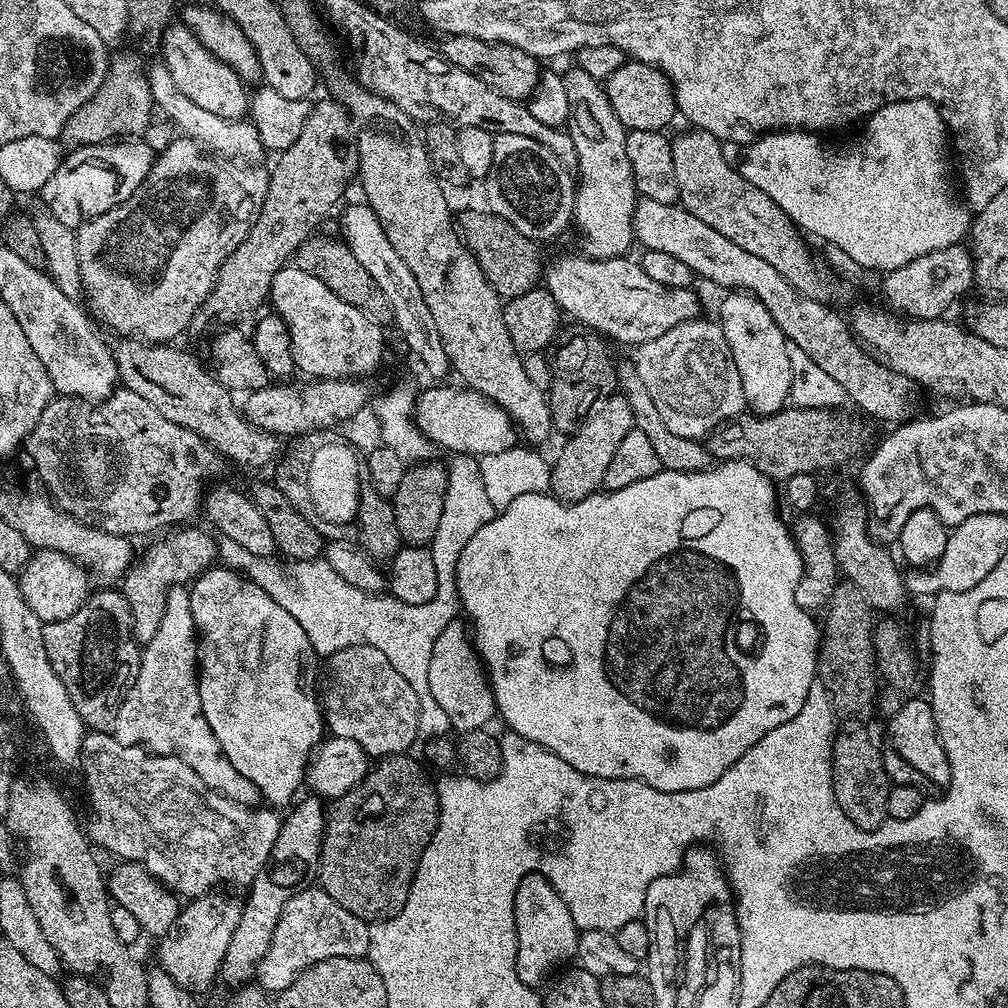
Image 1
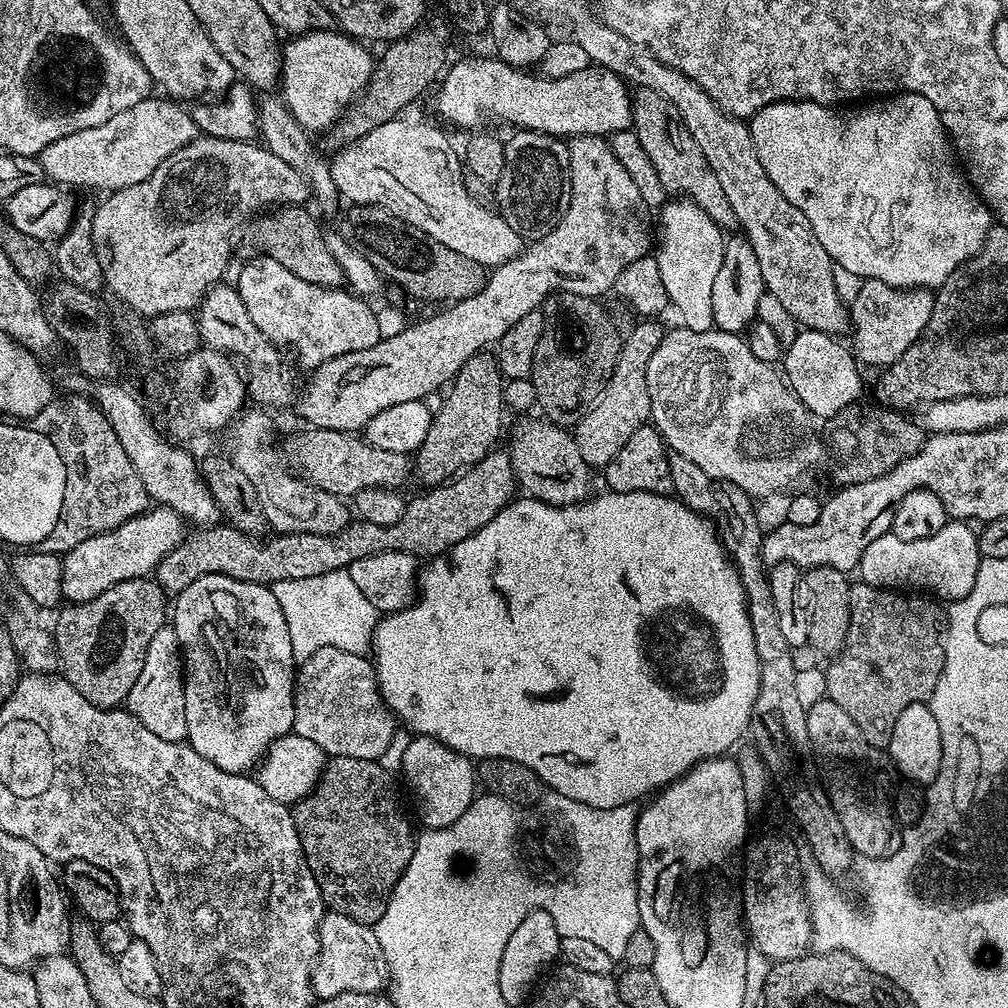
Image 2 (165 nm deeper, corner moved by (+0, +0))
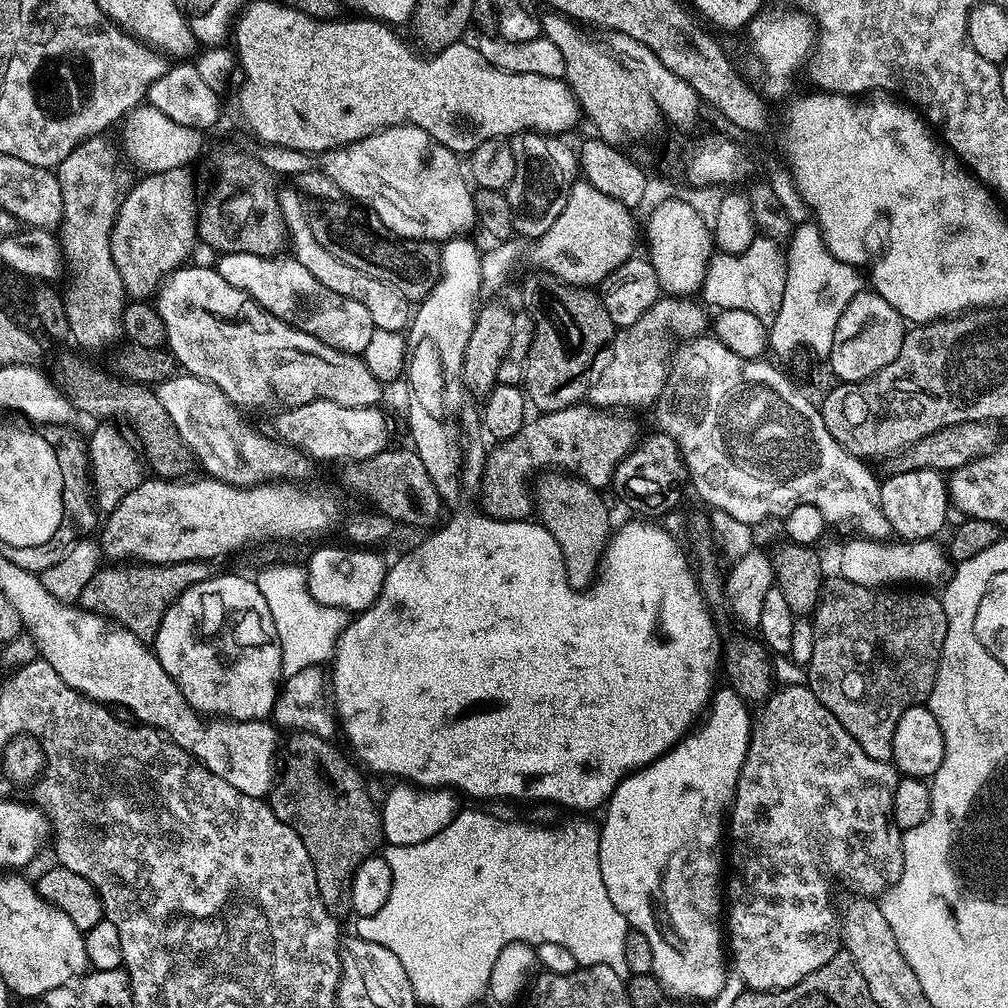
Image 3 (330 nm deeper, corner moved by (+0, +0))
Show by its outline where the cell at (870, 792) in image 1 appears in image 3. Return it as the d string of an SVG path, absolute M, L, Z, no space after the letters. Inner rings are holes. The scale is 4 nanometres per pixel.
M807 683L780 686L769 695L768 699L759 705L760 713L755 713L752 722L752 737L746 750L746 762L742 762L742 770L738 774L736 799L730 805L728 814L728 830L730 838L734 840L732 850L732 864L737 874L736 880L726 888L726 936L730 958L745 983L751 991L780 991L796 985L804 977L808 977L814 970L820 969L834 958L842 948L842 920L836 917L836 908L832 905L832 887L834 881L828 876L828 864L836 868L836 880L844 883L852 892L857 892L860 898L880 898L892 885L897 884L900 875L904 873L904 838L900 827L894 822L894 790L898 773L889 761L875 760L854 742L854 738L822 706L822 702L808 687Z

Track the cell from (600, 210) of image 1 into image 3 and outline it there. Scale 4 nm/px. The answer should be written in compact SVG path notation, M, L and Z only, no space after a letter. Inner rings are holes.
M577 179L570 198L566 198L566 206L562 206L562 214L538 238L534 256L544 263L541 265L551 276L565 284L599 286L618 266L633 259L632 216L622 202L614 202L588 180Z

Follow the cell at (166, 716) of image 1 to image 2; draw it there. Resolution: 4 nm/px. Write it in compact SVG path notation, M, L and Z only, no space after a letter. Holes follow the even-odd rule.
M165 626L150 638L150 646L146 650L146 662L142 662L142 674L138 674L138 682L130 690L126 701L127 711L131 712L146 730L158 734L158 738L166 738L166 742L184 742L188 739L186 730L186 698L184 697L184 658L180 655L178 634L172 627Z

